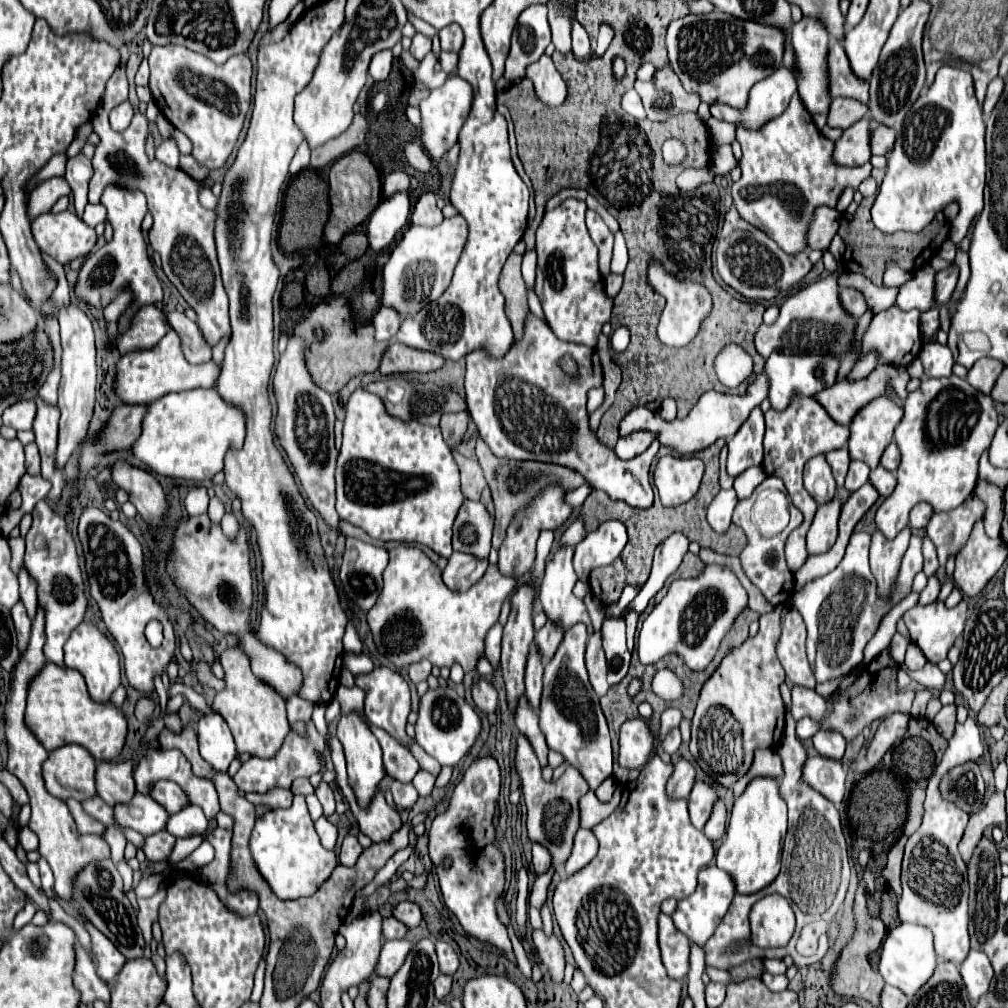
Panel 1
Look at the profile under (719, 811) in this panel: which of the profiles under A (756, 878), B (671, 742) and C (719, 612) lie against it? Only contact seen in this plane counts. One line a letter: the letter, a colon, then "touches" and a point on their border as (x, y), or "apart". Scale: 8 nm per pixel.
A: touches (726, 827)
B: apart
C: apart

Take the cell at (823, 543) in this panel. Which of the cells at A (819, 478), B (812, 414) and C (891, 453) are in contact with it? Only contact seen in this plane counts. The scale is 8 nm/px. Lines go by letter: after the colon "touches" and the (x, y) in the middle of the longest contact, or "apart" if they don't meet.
A: touches (825, 502)
B: touches (808, 530)
C: apart

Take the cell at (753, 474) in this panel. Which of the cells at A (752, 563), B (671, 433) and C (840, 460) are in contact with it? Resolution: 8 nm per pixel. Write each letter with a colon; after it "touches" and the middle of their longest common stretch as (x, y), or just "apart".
A: touches (754, 490)
B: apart
C: apart

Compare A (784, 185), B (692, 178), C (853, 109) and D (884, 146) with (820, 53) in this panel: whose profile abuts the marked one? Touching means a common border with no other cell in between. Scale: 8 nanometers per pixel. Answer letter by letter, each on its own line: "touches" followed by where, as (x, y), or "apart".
A: touches (803, 105)
B: apart
C: touches (829, 106)
D: apart

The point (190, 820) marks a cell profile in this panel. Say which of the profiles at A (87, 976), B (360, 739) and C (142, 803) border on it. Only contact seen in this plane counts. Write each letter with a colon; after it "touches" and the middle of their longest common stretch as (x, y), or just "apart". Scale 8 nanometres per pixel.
A: apart
B: apart
C: touches (166, 821)

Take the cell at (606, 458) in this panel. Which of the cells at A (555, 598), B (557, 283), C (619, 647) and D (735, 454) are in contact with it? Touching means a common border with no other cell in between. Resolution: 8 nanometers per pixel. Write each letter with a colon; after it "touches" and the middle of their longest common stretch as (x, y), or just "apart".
A: apart
B: touches (566, 340)
C: apart
D: apart

